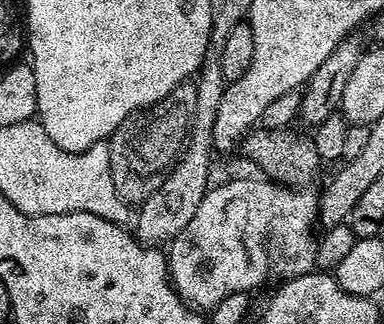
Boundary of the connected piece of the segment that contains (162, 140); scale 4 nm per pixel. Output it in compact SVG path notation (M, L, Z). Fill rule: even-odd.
M178 83L161 101L128 115L110 137L111 176L117 193L128 205L142 205L163 183L183 151L197 104L195 83Z

